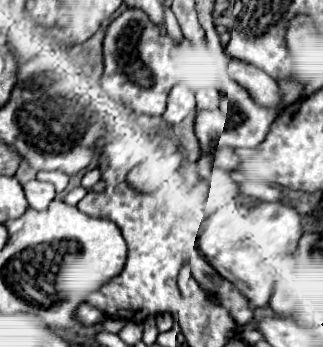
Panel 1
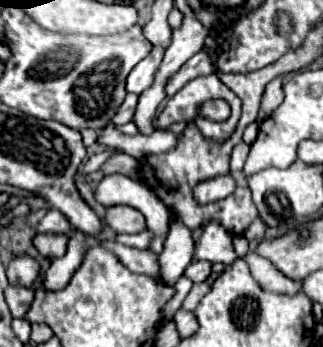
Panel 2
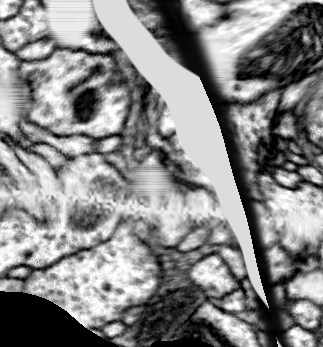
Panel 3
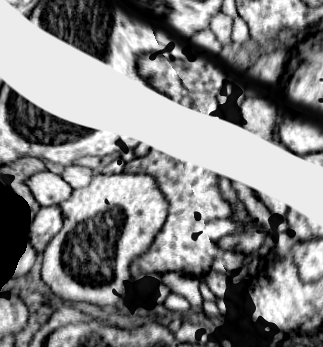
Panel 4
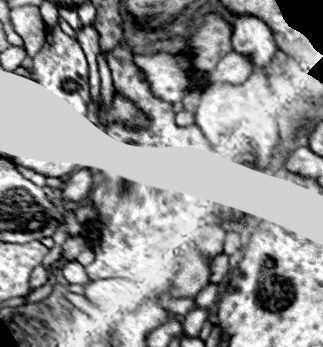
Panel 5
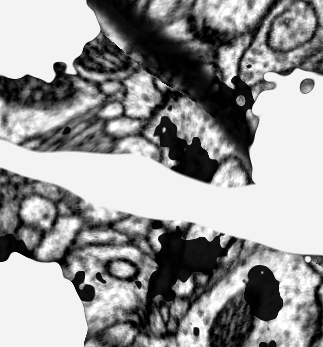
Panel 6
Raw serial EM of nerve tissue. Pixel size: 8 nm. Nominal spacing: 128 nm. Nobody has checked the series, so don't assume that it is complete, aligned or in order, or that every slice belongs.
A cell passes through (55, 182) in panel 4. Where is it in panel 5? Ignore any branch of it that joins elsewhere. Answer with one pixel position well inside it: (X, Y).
(251, 37)

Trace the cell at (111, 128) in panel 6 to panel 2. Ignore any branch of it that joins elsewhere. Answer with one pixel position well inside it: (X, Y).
(120, 189)

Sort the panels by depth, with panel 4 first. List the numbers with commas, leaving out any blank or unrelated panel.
4, 1, 3, 5, 6, 2

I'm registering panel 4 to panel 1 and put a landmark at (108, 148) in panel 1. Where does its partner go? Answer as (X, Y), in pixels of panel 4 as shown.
(137, 61)

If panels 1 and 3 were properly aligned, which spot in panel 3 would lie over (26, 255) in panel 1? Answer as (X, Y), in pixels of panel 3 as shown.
(305, 18)

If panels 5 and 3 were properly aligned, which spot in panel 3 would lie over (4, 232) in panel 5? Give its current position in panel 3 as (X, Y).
(93, 225)

